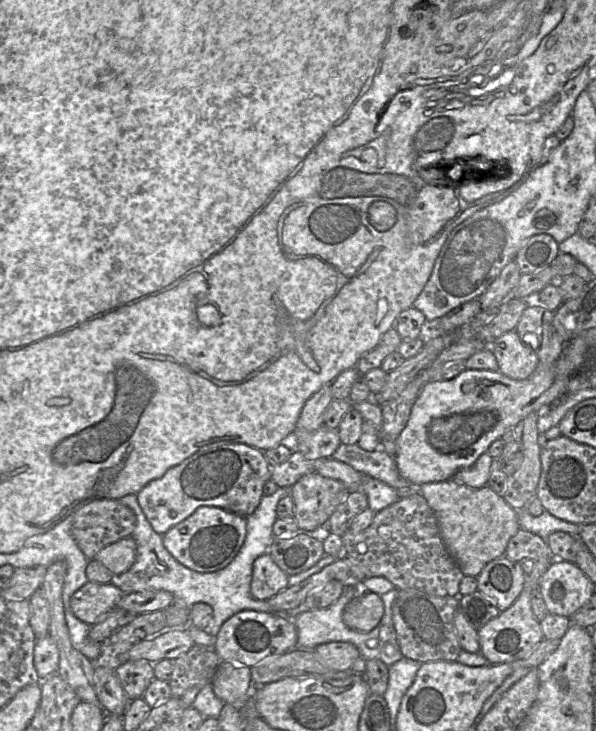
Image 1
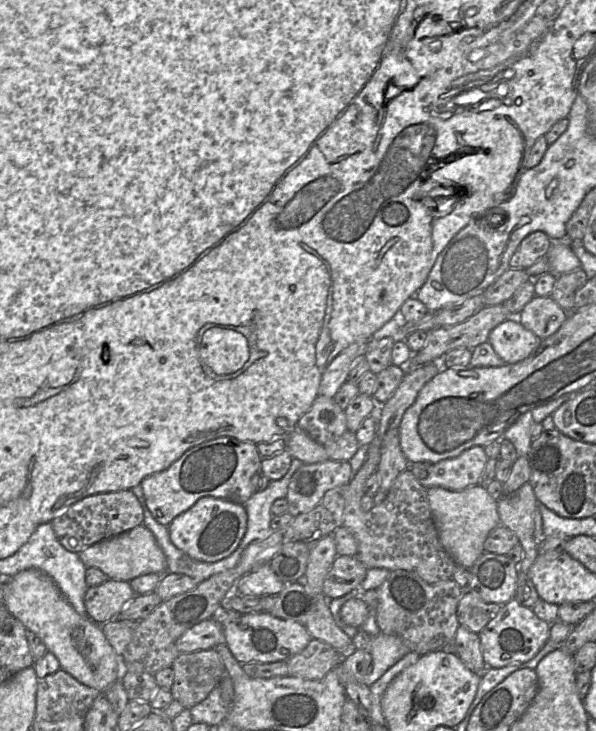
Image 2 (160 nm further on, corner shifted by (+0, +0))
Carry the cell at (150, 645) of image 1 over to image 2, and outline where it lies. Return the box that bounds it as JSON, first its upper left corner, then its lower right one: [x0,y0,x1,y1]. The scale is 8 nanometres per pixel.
[176,618,224,654]

